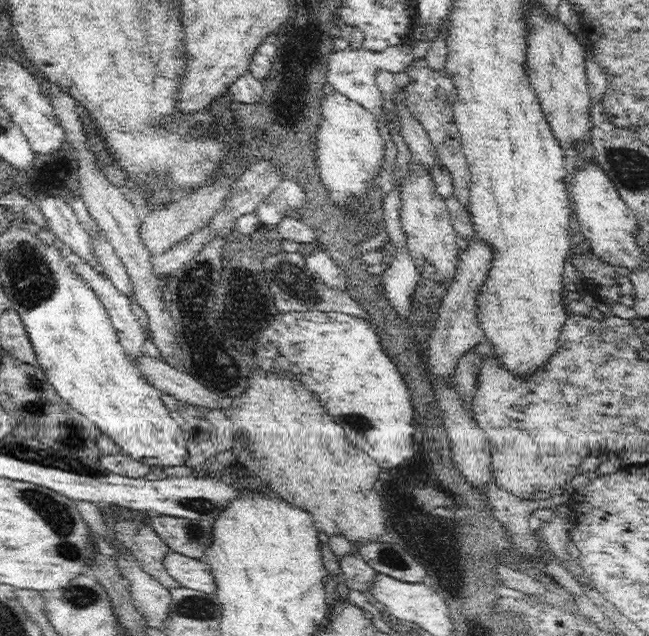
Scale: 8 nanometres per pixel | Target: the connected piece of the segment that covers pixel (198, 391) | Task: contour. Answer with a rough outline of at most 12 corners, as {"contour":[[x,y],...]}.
{"contour":[[148,356],[137,366],[160,392],[226,411],[224,397]]}

